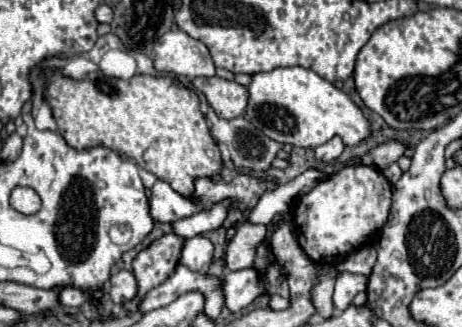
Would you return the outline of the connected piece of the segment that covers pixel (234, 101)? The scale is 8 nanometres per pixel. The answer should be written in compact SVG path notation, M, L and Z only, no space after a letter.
M199 77L195 87L203 91L209 105L221 119L241 117L247 109L247 87L221 77Z

